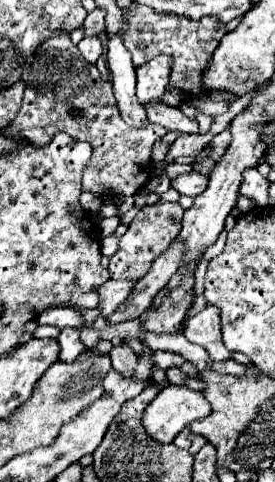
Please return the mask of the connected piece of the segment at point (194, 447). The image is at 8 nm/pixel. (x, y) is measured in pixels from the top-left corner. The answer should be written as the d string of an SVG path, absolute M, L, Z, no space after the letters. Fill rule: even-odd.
M188 427L182 431L182 435L178 435L178 437L174 439L174 445L176 445L176 447L182 447L182 449L186 449L186 451L190 451L190 455L196 455L206 443L208 443L208 441L206 441L204 437L194 435Z

